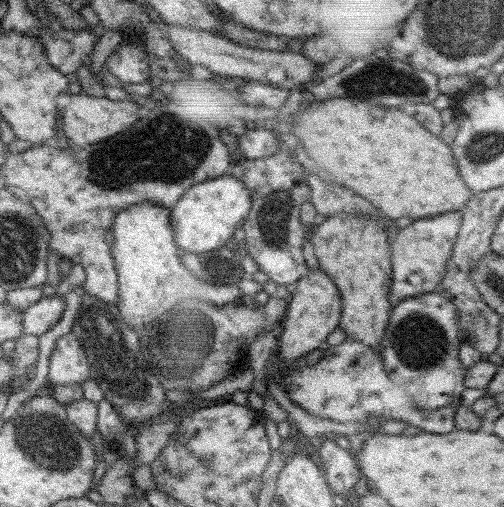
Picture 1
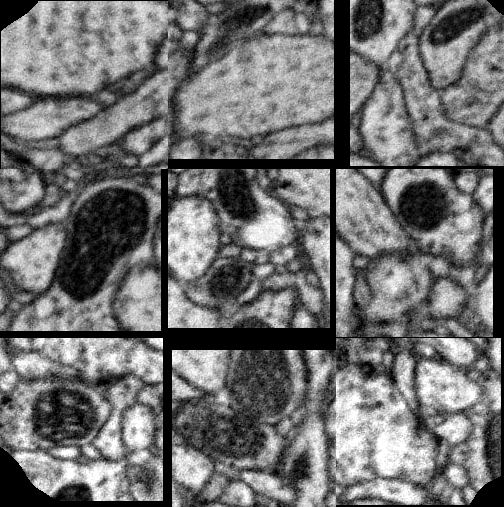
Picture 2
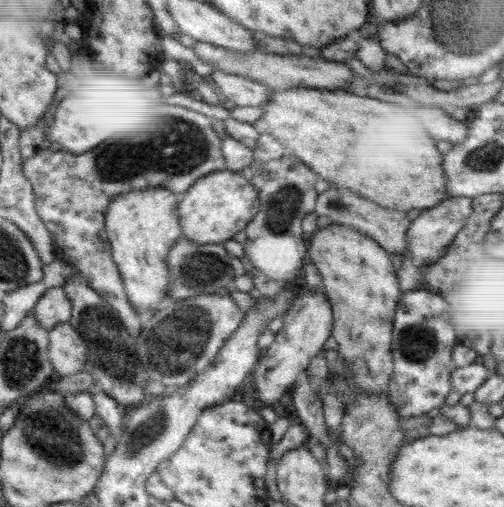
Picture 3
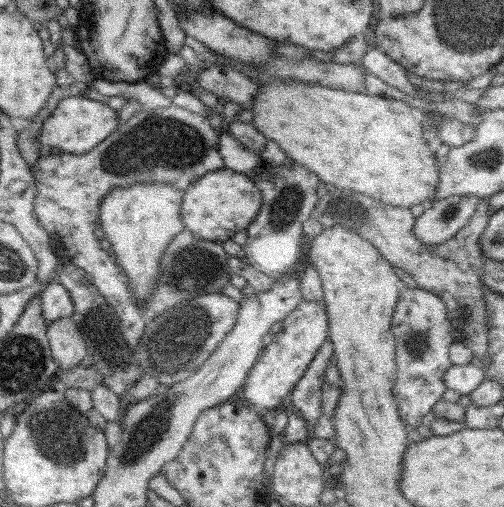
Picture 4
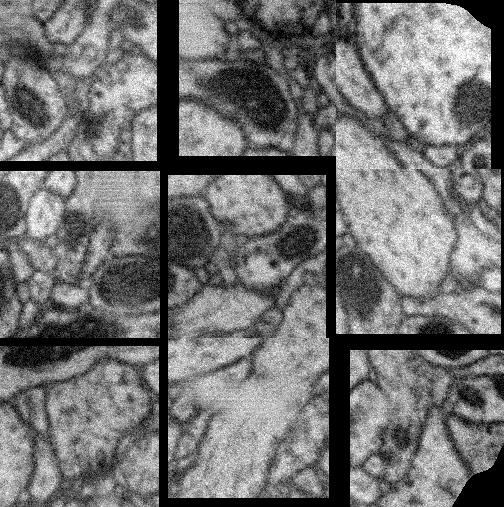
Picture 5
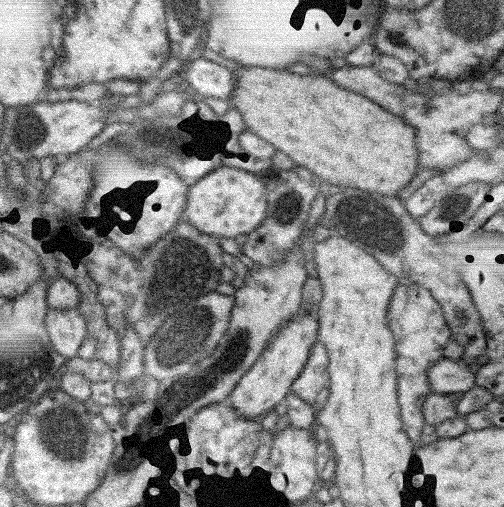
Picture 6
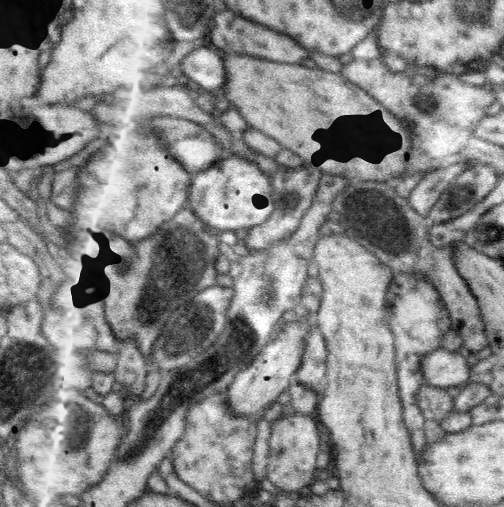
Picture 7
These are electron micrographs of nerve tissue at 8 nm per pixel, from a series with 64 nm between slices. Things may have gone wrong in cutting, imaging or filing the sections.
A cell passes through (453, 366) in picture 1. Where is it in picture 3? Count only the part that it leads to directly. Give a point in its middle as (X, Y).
(423, 328)

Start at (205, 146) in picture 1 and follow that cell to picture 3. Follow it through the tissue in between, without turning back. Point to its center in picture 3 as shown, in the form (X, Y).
(169, 147)

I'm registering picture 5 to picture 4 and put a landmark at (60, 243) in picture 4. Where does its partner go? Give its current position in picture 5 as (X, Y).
(91, 125)

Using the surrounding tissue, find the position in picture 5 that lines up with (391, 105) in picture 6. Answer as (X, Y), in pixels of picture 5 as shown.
(448, 210)

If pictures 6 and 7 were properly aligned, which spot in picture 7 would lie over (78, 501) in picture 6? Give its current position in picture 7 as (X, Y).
(79, 494)

